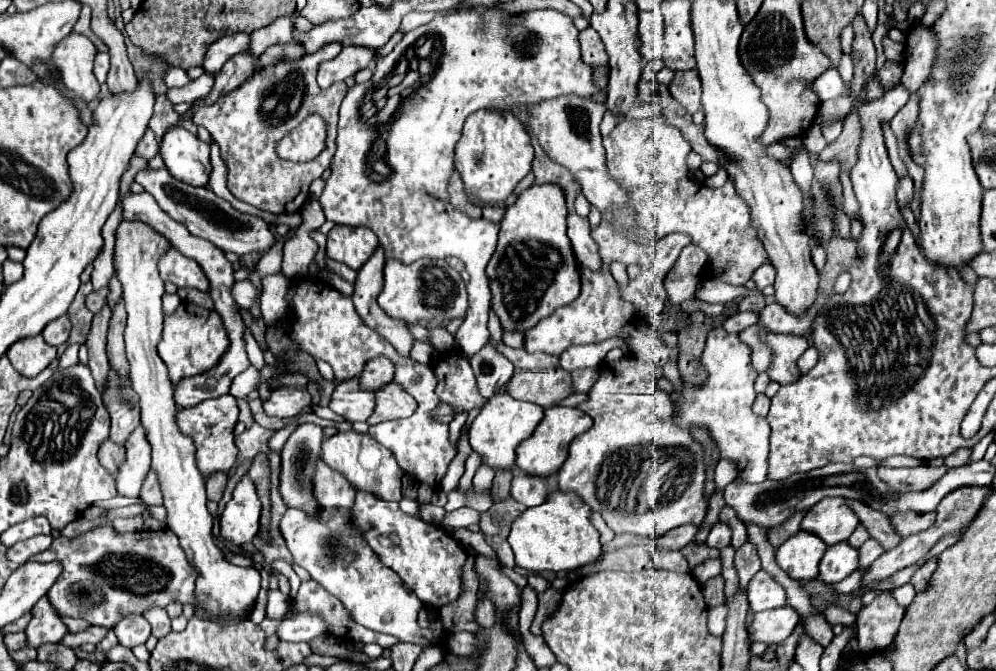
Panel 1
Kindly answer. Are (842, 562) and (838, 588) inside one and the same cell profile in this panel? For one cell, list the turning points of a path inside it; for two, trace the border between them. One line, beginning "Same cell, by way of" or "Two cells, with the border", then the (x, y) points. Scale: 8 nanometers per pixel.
Two cells, with the border (830, 585), (843, 581), (844, 579), (846, 579), (846, 577), (849, 577), (852, 573), (855, 573), (857, 572), (857, 570), (859, 570)

